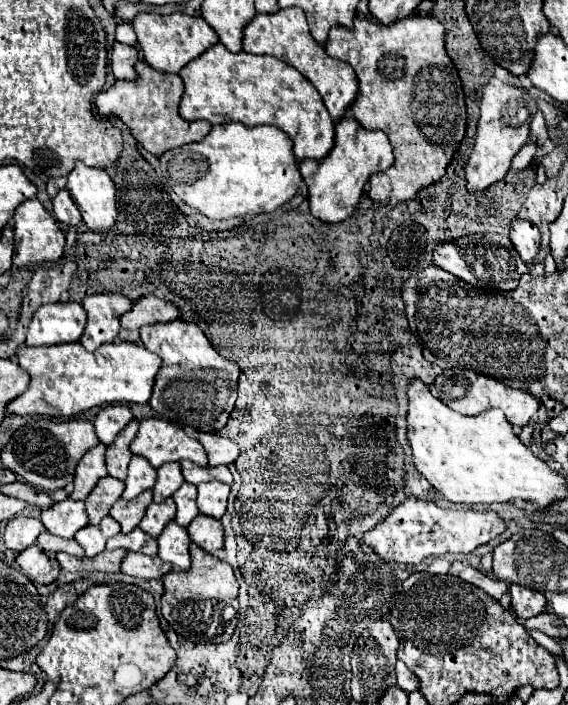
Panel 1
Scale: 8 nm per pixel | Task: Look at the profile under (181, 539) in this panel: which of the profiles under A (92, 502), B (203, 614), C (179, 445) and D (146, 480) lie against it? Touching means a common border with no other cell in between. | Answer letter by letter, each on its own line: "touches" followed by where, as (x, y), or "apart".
A: apart
B: touches (189, 561)
C: apart
D: apart

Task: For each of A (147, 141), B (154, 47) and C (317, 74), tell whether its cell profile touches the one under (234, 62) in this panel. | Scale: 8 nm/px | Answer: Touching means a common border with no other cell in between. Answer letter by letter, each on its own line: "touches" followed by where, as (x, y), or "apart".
A: touches (179, 102)
B: touches (198, 56)
C: touches (300, 74)

